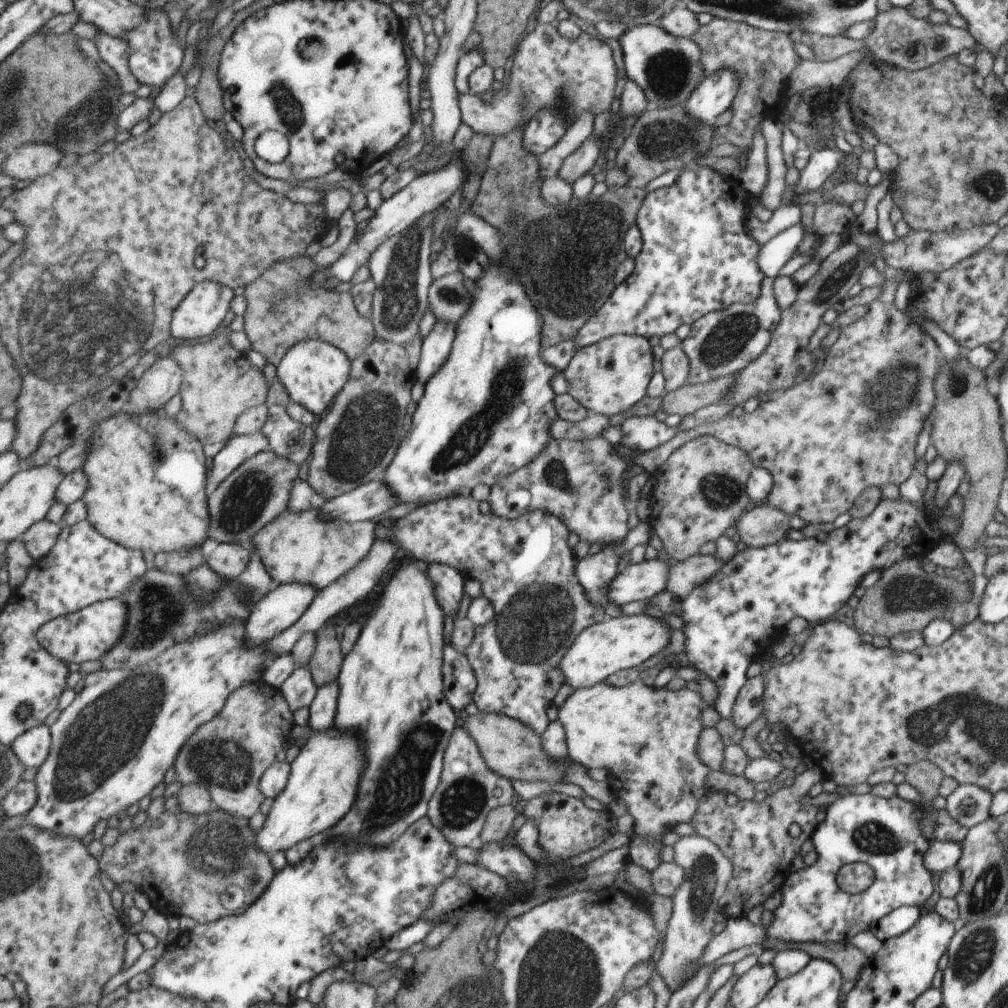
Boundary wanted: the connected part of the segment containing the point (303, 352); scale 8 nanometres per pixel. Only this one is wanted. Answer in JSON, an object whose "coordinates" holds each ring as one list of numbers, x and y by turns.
{"coordinates":[[309,339,292,348,277,370,278,377,285,384,290,399,304,406,320,419,326,410,333,406,337,396,345,390,350,379,353,378,353,360,337,345,320,339]]}

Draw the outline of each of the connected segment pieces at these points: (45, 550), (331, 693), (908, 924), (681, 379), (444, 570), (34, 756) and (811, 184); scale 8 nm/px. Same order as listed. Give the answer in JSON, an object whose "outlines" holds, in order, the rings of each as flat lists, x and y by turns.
{"outlines":[[[44,519,37,522,24,536,30,552,36,559,49,555,58,544,64,527]],[[332,681,319,689,318,696,310,708,310,727,313,729,330,730,336,725,341,698,341,682]],[[911,906,898,907,896,911,892,911,889,915,881,918,880,922,870,929,874,936,881,941,900,936,910,931,918,922,921,917,920,909]],[[681,345,667,350,661,359,661,372,665,378,665,391,677,391,688,384,690,363]],[[430,564,430,572,434,572,434,580,438,580,438,596,442,596,442,604,446,604,446,616,450,616,456,622,456,620,462,620,457,619,458,617,458,608,460,608,460,600,462,600,462,596,464,593,463,584,464,584,464,576,459,572,459,570,456,570,455,568,448,568,448,566,440,566,440,564]],[[41,724,22,735,12,748,27,767,40,768,53,749,53,727]],[[814,150,806,167,800,171,798,182,788,187,796,196,822,188,824,181,836,170,839,160,844,156,838,150]]]}

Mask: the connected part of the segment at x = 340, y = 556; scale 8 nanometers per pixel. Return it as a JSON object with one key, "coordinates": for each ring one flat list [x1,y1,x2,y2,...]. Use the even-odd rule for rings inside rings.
{"coordinates":[[322,509,306,512,288,512,281,514,274,522,267,524,255,536,251,548,256,548,262,557,268,572,273,576,273,583,283,585,291,582,313,584,319,592,329,587,333,582,341,579,347,572,357,567,356,564,368,554,372,543,375,541,376,524,373,521,351,523,342,519,323,519]]}

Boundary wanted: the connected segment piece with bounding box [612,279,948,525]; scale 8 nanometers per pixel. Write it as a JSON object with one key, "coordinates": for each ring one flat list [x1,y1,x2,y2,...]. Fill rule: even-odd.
{"coordinates":[[890,279,886,281,886,286,880,294,880,298,870,306,868,314,864,317,854,321,849,327,843,328,839,338,828,349,824,364,820,368,820,372,812,374,808,378,795,384,792,388,786,389,780,394,774,396,771,401,764,402,758,405,758,408,752,413,745,413,741,416,725,416,713,423,708,423,690,430,680,431,674,435,672,439,666,444,660,444,652,450,640,451,632,450,622,444,612,447,612,455,627,462,638,466,639,469,646,471,648,474,656,474,659,467,661,467,673,452,680,448,683,443,696,439,704,435,717,437,726,444,734,445,738,448,743,448,750,456,753,456,755,465,769,470,773,476,773,485,770,494,766,498,766,502,775,506,777,509,782,509,786,514,791,516,799,516,802,520,810,525,830,525,834,522,836,516,842,513,849,512,854,504,854,496,863,492,868,487,882,488,885,484,902,484,912,476,918,468,918,436,922,436,922,424,926,424,926,417,933,420,934,404,937,403,937,392,934,392,934,379,939,375,939,366,947,361,939,346,935,343,932,337,929,337,921,327,911,321,910,316,898,308,898,283]]}

